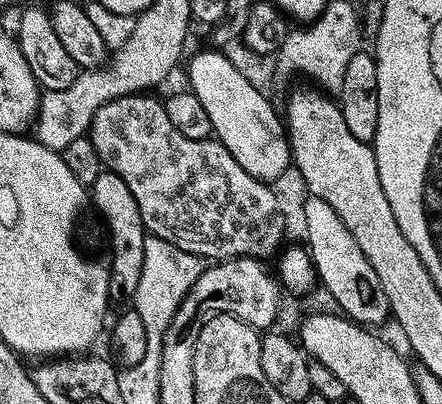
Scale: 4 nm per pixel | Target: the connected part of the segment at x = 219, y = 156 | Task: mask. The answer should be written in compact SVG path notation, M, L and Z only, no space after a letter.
M131 96L104 104L104 108L96 112L88 137L102 157L103 167L132 188L132 196L136 196L136 204L140 204L147 235L157 241L177 246L203 260L214 258L210 260L215 263L229 262L232 258L270 260L274 253L277 255L283 249L286 214L282 211L281 200L270 191L273 189L248 176L221 142L188 140L188 136L176 132L172 120L168 120L165 105L157 102L154 96Z

